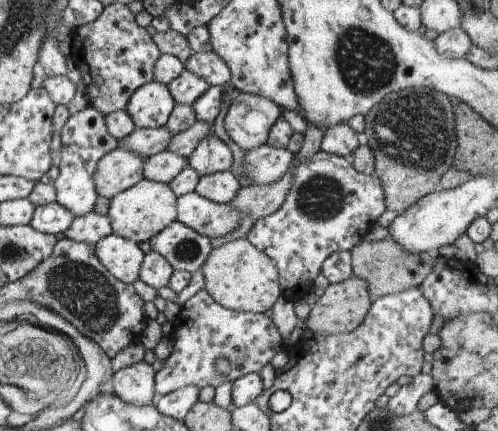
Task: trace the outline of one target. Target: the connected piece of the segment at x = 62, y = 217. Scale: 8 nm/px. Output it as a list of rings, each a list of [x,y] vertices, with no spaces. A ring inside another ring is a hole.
[[[57,202],[38,206],[34,211],[30,226],[40,233],[61,237],[75,219],[72,211],[66,210]]]

